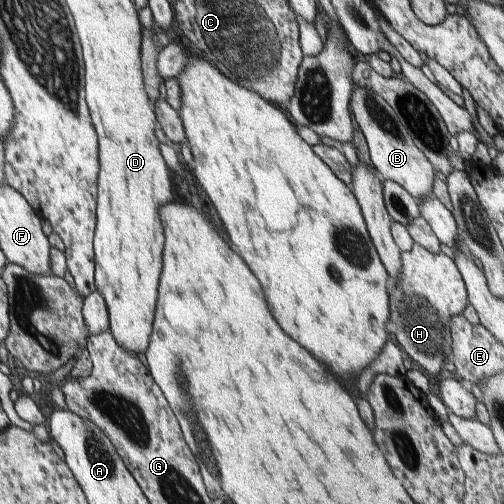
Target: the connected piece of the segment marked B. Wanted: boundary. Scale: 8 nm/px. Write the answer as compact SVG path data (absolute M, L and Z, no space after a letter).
M355 86L351 94L349 105L355 125L359 126L362 134L364 134L371 160L382 181L391 180L400 183L400 186L405 188L417 200L418 204L425 196L432 194L434 177L437 175L435 168L430 164L429 158L426 158L426 155L416 146L415 137L410 127L399 117L392 105L373 90L365 90L365 88L358 86Z

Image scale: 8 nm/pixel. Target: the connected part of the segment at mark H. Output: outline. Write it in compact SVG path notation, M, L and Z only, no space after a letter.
M415 243L409 251L401 254L402 276L398 281L391 281L389 290L389 309L391 312L392 324L388 324L387 332L402 352L422 366L422 370L428 372L428 376L436 376L444 368L444 362L452 356L451 332L449 322L451 316L462 315L464 309L469 305L467 288L462 275L456 266L455 260L445 253L431 253L427 248Z

